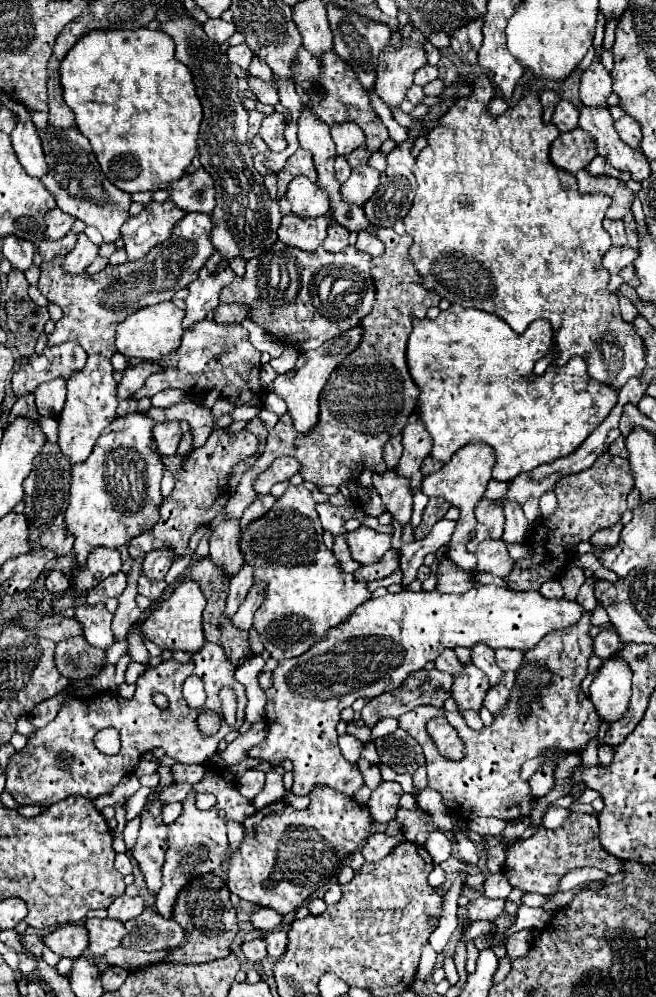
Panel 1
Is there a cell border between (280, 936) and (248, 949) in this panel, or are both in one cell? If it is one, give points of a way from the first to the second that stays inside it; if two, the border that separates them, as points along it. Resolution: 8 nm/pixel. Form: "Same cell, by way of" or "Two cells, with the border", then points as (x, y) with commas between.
Two cells, with the border (264, 937), (268, 955)

